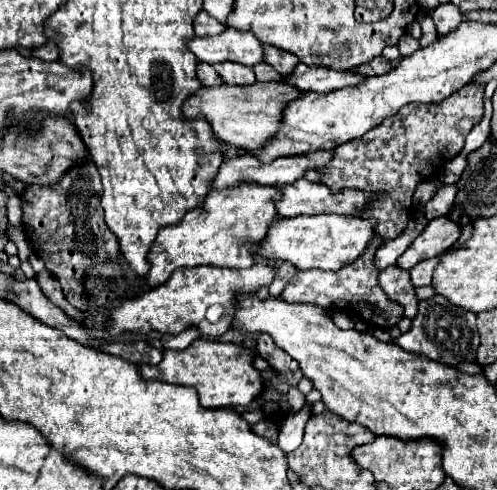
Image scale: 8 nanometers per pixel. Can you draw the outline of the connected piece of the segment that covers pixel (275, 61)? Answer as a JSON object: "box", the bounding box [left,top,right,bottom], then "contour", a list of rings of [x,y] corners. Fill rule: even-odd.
{"box":[263,44,299,76],"contour":[[[269,44],[263,46],[263,54],[265,54],[265,62],[271,64],[281,76],[289,76],[295,70],[295,66],[299,64],[297,56],[289,54],[289,52],[283,52],[283,50],[279,50],[275,46],[269,46]]]}

